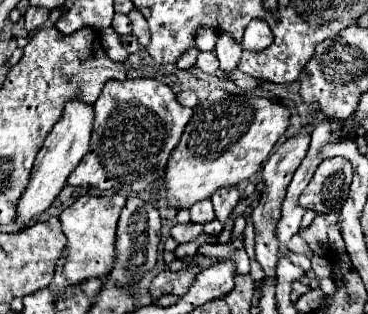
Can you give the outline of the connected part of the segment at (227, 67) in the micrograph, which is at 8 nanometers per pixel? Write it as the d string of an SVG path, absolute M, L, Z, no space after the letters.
M220 35L218 43L216 43L216 55L218 55L218 61L220 61L220 69L228 77L238 67L238 61L240 61L240 55L242 55L242 45L236 43L232 39L232 35Z

